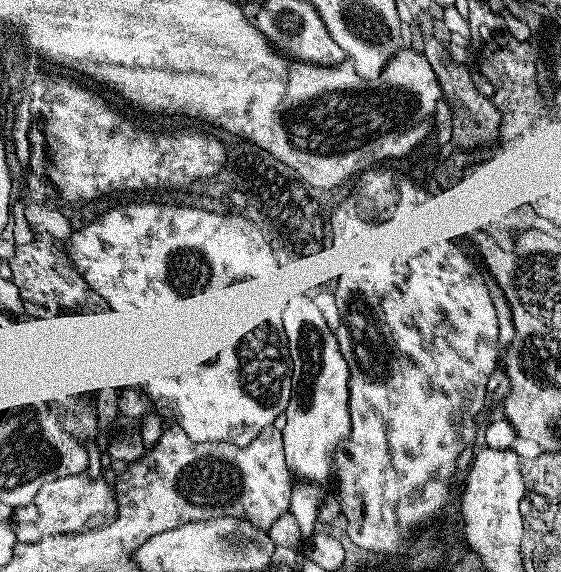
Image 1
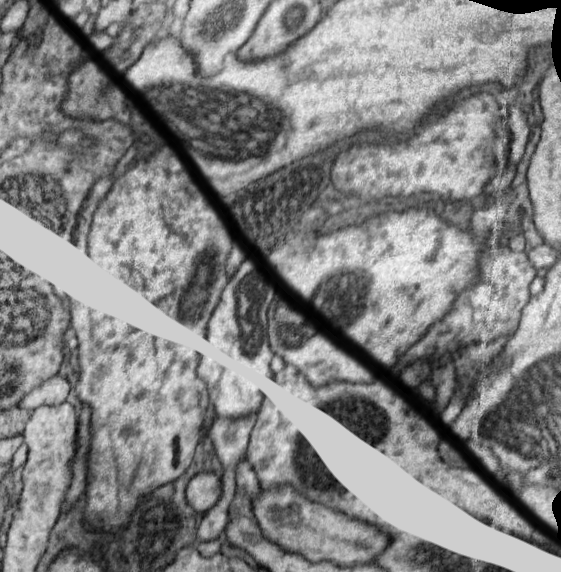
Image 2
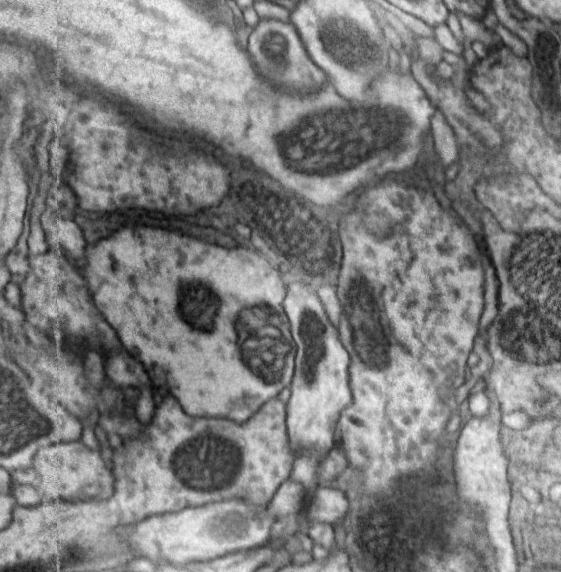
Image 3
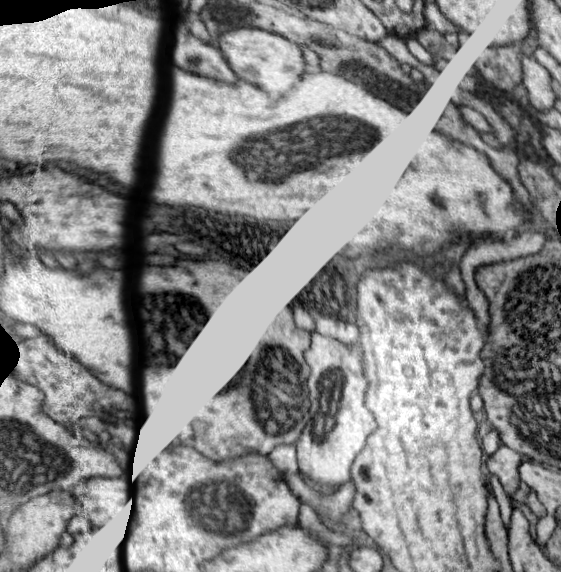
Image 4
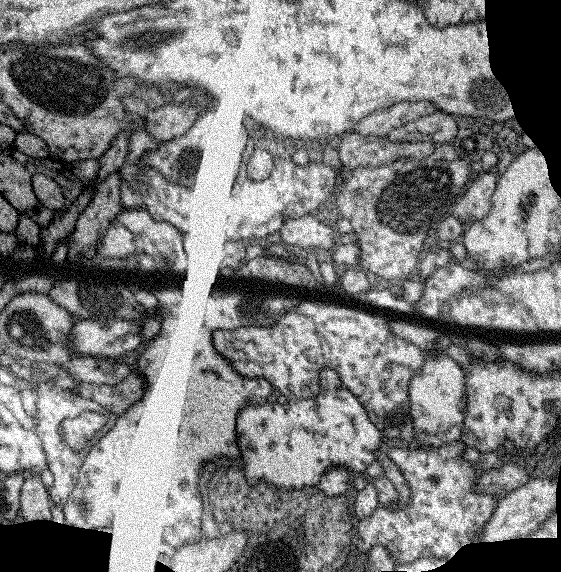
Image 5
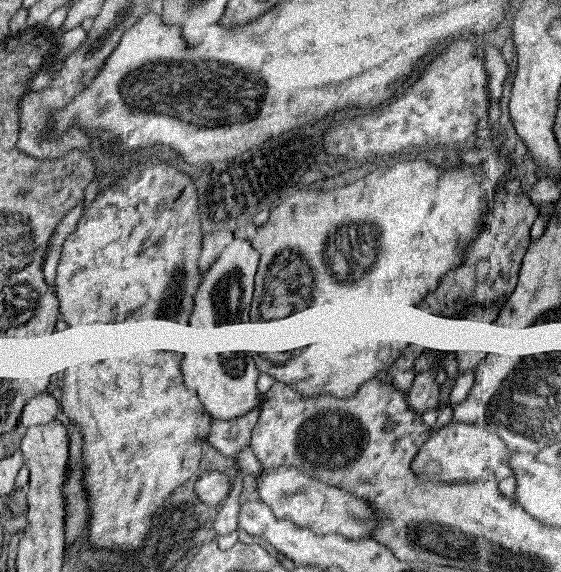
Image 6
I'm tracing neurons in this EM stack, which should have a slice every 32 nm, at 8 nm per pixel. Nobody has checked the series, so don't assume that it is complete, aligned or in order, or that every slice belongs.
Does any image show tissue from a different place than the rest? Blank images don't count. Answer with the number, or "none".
5

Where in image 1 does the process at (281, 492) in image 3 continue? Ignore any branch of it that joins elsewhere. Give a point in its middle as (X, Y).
(286, 533)

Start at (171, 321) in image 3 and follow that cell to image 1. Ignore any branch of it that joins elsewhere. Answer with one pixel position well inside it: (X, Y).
(184, 284)

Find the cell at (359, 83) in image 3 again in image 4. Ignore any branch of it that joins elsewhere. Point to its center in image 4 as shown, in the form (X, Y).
(261, 58)

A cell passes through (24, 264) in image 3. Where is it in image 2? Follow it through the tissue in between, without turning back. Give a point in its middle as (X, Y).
(544, 256)

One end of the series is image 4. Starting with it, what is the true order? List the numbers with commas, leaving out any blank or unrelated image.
4, 6, 2, 1, 3

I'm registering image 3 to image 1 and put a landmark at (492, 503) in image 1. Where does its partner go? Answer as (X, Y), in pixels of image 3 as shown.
(481, 469)

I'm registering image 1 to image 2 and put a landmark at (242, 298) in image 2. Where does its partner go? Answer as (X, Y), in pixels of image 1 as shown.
(320, 348)

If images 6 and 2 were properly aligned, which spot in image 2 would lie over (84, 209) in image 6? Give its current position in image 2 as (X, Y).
(116, 182)

